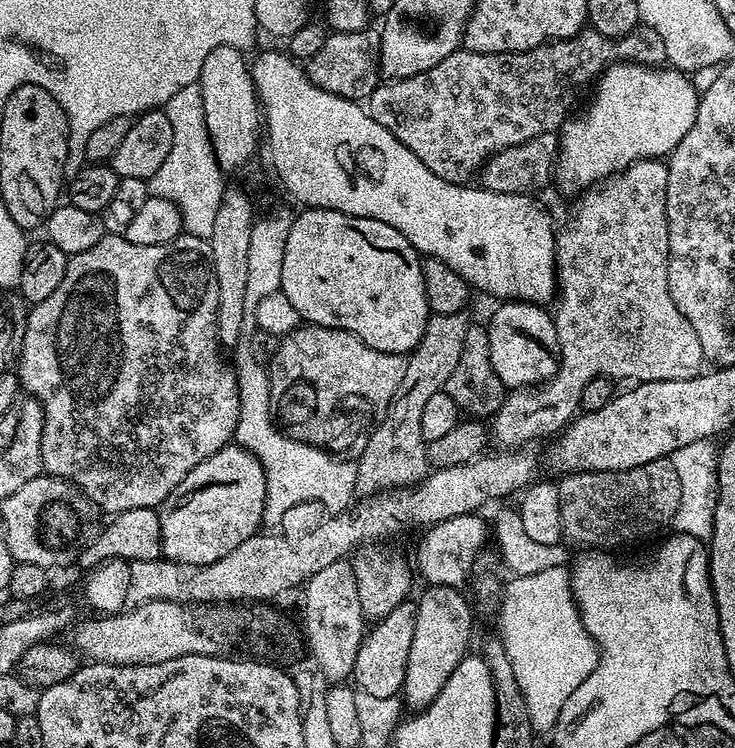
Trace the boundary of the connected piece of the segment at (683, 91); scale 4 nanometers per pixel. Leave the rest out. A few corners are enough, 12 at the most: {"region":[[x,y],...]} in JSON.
{"region":[[612,62],[558,132],[554,184],[579,193],[667,158],[698,114],[671,66]]}

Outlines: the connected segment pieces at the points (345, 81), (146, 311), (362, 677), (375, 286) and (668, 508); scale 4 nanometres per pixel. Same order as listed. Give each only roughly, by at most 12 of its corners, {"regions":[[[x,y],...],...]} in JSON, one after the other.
{"regions":[[[332,32],[306,63],[330,94],[367,101],[380,75],[380,34]],[[105,234],[28,309],[44,472],[159,509],[233,443],[212,245]],[[403,600],[365,631],[351,679],[401,695],[416,604]],[[297,215],[280,291],[301,321],[411,353],[422,257],[394,226]],[[668,458],[569,472],[556,502],[565,541],[617,550],[671,525]]]}

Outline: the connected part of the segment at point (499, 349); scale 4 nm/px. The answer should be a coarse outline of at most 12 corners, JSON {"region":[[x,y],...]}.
{"region":[[501,303],[486,324],[490,366],[508,390],[560,365],[553,313]]}

